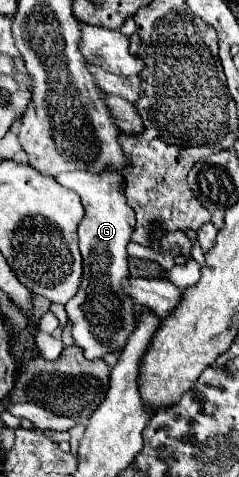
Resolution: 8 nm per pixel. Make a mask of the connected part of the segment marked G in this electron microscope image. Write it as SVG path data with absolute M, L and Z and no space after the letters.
M86 171L60 173L56 175L56 181L76 191L86 209L86 217L78 225L84 273L80 289L66 303L66 315L72 323L72 339L84 351L86 359L102 359L106 353L120 353L136 329L134 301L122 285L124 279L130 277L126 245L130 243L134 231L134 211L126 203L126 197L120 193L120 175L114 171L100 175Z

